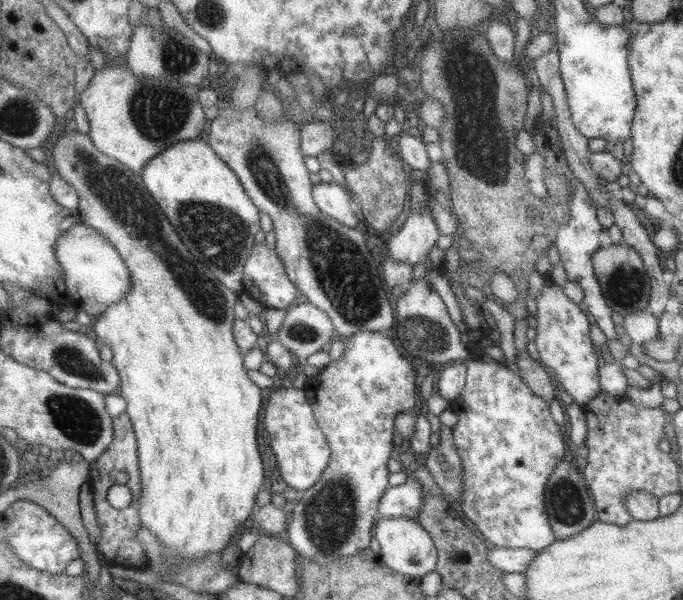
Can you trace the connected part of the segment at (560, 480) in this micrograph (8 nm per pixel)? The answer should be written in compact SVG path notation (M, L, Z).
M567 460L561 461L553 476L549 477L547 493L548 513L556 537L561 540L579 534L581 530L596 520L596 510L590 491L586 487L583 475Z

